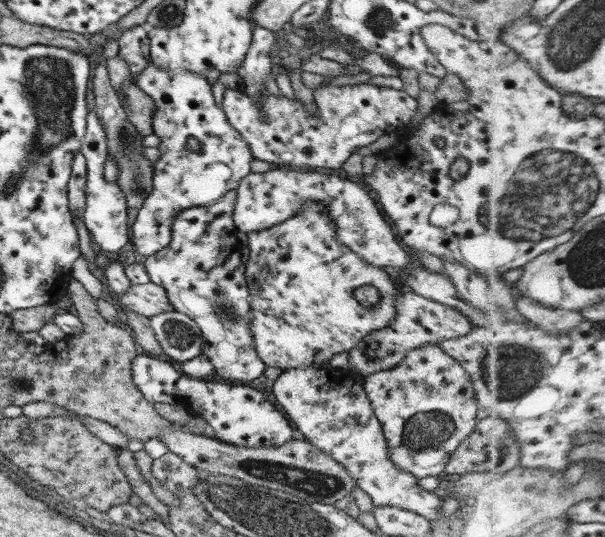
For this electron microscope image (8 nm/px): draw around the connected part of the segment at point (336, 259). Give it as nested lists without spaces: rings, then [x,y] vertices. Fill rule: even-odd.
[[[312,200],[302,208],[296,217],[290,217],[270,229],[247,233],[248,258],[244,265],[250,304],[249,311],[253,319],[249,328],[253,337],[253,348],[257,357],[266,367],[278,367],[281,370],[291,367],[327,365],[330,358],[342,351],[349,351],[368,332],[382,329],[395,316],[394,273],[381,266],[366,263],[357,253],[345,248],[335,238],[335,230],[324,213],[325,205]],[[362,285],[374,286],[381,295],[378,305],[362,307],[354,298],[353,291]]]

